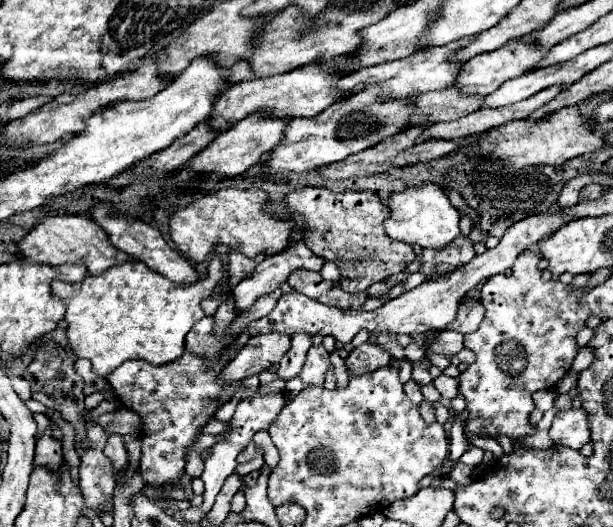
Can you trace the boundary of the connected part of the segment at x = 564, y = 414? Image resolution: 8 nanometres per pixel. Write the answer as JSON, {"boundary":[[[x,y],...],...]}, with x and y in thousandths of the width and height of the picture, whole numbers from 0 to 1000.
{"boundary":[[[953,774],[914,778],[904,789],[904,801],[894,824],[904,835],[904,843],[917,843],[917,846],[946,854],[956,839],[962,839],[959,782],[953,782]]]}

